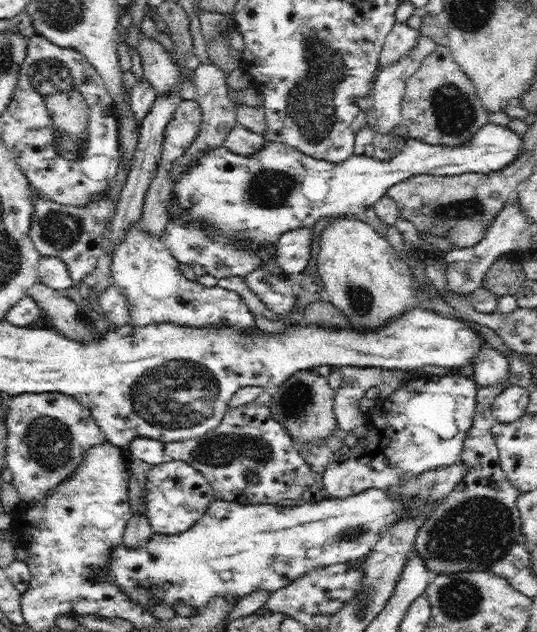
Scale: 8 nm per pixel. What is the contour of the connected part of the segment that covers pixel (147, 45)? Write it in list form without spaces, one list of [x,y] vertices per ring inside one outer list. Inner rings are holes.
[[[139,23],[138,53],[142,59],[144,77],[154,87],[156,95],[165,95],[171,89],[177,89],[182,80],[177,63],[171,60],[169,51],[153,38],[148,39],[141,32]]]

